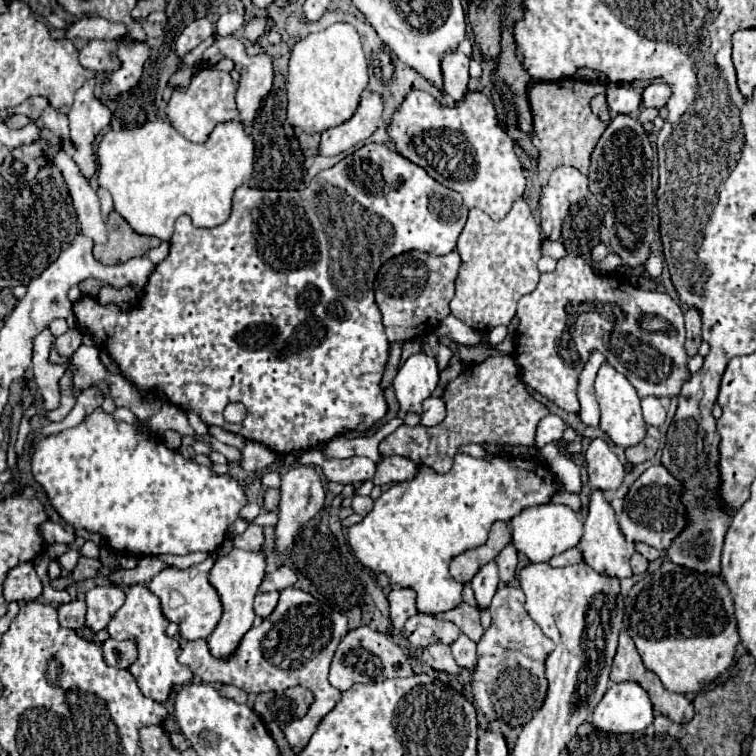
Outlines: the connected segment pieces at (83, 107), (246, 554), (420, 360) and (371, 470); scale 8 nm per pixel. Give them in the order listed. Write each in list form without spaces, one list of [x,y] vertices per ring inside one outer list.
[[[89,79],[77,93],[69,111],[69,139],[75,145],[73,161],[79,167],[79,173],[91,181],[97,171],[97,157],[93,151],[95,137],[109,127],[111,111],[109,107],[93,95],[95,79]]]
[[[231,549],[227,555],[219,557],[209,571],[209,583],[215,587],[221,605],[223,615],[215,627],[215,631],[209,635],[209,649],[215,657],[227,657],[233,653],[233,649],[239,645],[241,637],[251,629],[255,611],[253,611],[253,599],[257,595],[257,589],[261,581],[265,579],[265,553],[263,551],[245,551],[245,549]]]
[[[427,353],[411,355],[393,379],[395,395],[401,411],[421,413],[421,403],[435,391],[439,381],[439,367],[435,357]]]
[[[305,451],[299,459],[303,465],[317,465],[323,469],[327,481],[333,481],[333,483],[341,483],[341,485],[351,485],[351,483],[363,483],[363,481],[371,481],[373,475],[375,475],[375,463],[365,459],[365,457],[349,457],[349,459],[333,459],[333,457],[327,457],[325,453],[321,453],[321,457],[317,455],[317,451]]]

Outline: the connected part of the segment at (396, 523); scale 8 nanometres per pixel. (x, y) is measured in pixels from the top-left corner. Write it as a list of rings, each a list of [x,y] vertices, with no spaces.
[[[493,453],[493,457],[471,457],[471,455],[455,455],[453,459],[453,467],[449,473],[435,473],[431,467],[427,465],[419,465],[417,467],[417,475],[409,481],[401,481],[401,483],[395,483],[391,485],[387,491],[383,491],[383,495],[375,501],[373,509],[369,515],[365,515],[365,519],[357,525],[353,525],[349,531],[347,531],[347,541],[355,553],[355,557],[367,567],[371,569],[373,573],[385,573],[389,577],[389,583],[393,589],[403,589],[403,587],[411,587],[415,589],[417,593],[417,609],[421,613],[445,613],[449,609],[455,609],[459,603],[461,603],[461,593],[464,585],[458,583],[453,579],[451,573],[449,573],[449,563],[451,559],[455,559],[457,555],[461,555],[463,551],[469,551],[469,549],[475,549],[475,547],[481,547],[485,541],[487,541],[487,535],[489,535],[489,529],[493,527],[495,521],[511,521],[521,509],[525,507],[531,507],[531,505],[541,505],[541,503],[549,503],[559,491],[559,483],[553,479],[553,473],[539,461],[535,459],[525,459],[525,457],[507,457],[507,455],[501,455],[501,453]]]

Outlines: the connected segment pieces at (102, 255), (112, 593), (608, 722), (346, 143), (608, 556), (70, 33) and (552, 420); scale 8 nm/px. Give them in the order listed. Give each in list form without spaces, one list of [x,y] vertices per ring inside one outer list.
[[[113,211],[109,215],[109,241],[105,245],[95,245],[93,255],[103,265],[117,265],[147,255],[147,251],[159,247],[159,243],[157,237],[141,237],[133,233],[127,221]]]
[[[93,587],[85,591],[85,603],[87,603],[87,627],[95,633],[105,629],[111,621],[111,617],[121,609],[125,603],[125,591],[121,587]]]
[[[613,683],[593,711],[591,723],[609,733],[635,733],[653,723],[653,703],[649,693],[633,683]]]
[[[367,89],[361,95],[361,103],[349,121],[321,133],[319,153],[327,155],[327,157],[339,155],[339,153],[351,149],[353,145],[365,141],[367,137],[371,137],[373,131],[381,125],[383,107],[385,107],[383,95]]]
[[[595,489],[591,493],[589,511],[587,511],[587,517],[585,517],[585,533],[581,537],[579,549],[583,553],[583,561],[589,567],[593,567],[595,571],[601,571],[601,573],[607,573],[607,575],[615,575],[619,579],[631,577],[631,567],[629,567],[631,551],[629,551],[629,547],[625,543],[625,537],[623,537],[623,533],[619,529],[619,523],[617,523],[613,507],[607,503],[607,499],[603,497],[603,491],[599,491],[599,489]]]
[[[85,17],[75,21],[67,29],[67,39],[113,39],[123,37],[127,33],[127,27],[123,23],[111,23],[101,17]]]
[[[547,415],[537,425],[537,437],[535,437],[537,447],[543,447],[545,443],[551,443],[551,441],[559,441],[563,437],[563,429],[565,429],[565,423],[563,423],[561,417]]]

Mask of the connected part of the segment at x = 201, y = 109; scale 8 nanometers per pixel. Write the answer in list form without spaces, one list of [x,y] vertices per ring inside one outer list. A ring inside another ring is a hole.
[[[203,69],[199,71],[187,91],[175,91],[167,105],[167,117],[173,127],[193,143],[205,143],[211,131],[227,121],[237,121],[237,107],[235,107],[235,81],[229,73],[217,69]]]

